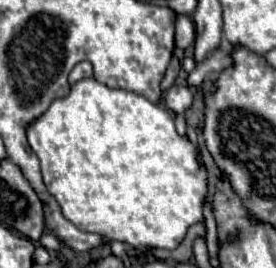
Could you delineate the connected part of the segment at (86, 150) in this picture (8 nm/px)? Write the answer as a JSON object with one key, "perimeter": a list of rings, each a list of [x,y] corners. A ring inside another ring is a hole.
{"perimeter":[[[81,79],[75,85],[71,85],[69,95],[55,99],[41,117],[37,117],[33,123],[29,123],[27,139],[29,139],[31,149],[37,153],[39,161],[41,161],[41,175],[43,175],[43,183],[45,183],[49,195],[59,203],[63,217],[69,219],[81,231],[97,233],[97,235],[101,235],[105,239],[121,241],[121,243],[127,243],[127,245],[137,247],[137,249],[141,249],[141,247],[145,247],[145,249],[149,249],[149,247],[175,249],[183,241],[187,229],[193,223],[203,221],[201,203],[203,203],[203,197],[205,197],[207,187],[209,187],[209,175],[207,175],[207,169],[197,163],[197,153],[199,153],[197,147],[187,137],[177,135],[175,123],[173,123],[171,115],[167,113],[167,109],[161,109],[159,105],[147,101],[145,97],[141,97],[137,93],[123,91],[123,89],[109,89],[107,85],[103,85],[103,83],[95,81],[95,79]]]}

